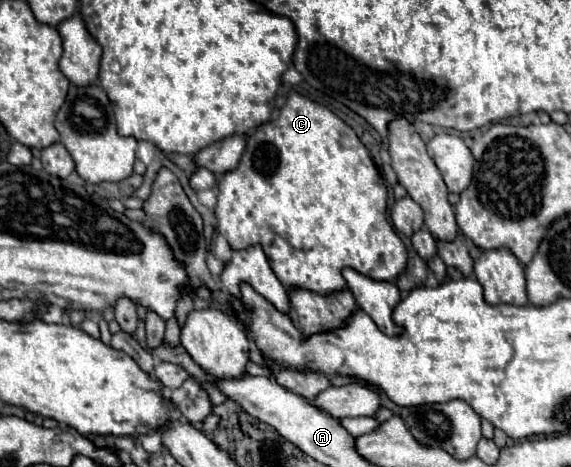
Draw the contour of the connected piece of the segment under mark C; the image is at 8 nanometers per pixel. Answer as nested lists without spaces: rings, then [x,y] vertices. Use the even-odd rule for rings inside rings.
[[[292,91],[286,99],[286,105],[280,109],[280,115],[276,121],[270,121],[262,127],[258,127],[254,131],[254,135],[248,137],[248,145],[246,145],[246,151],[238,163],[238,167],[234,171],[228,171],[226,175],[222,175],[222,179],[218,181],[216,185],[216,191],[218,191],[218,207],[216,207],[216,221],[218,221],[218,231],[220,235],[226,237],[228,245],[234,249],[234,251],[240,251],[240,249],[248,249],[252,245],[260,245],[262,251],[266,253],[266,257],[270,259],[270,267],[274,269],[274,273],[278,275],[280,283],[286,287],[286,289],[294,289],[294,287],[302,287],[302,289],[308,289],[308,291],[314,291],[314,293],[320,293],[320,295],[332,295],[334,291],[342,291],[346,287],[346,281],[342,277],[342,269],[344,267],[350,267],[374,281],[396,281],[398,275],[406,269],[406,263],[408,263],[408,253],[406,253],[406,247],[402,243],[402,239],[396,235],[394,227],[389,223],[388,217],[386,217],[386,185],[384,185],[384,179],[381,174],[378,173],[368,149],[362,145],[362,141],[358,139],[358,135],[342,121],[338,119],[330,109],[314,103],[312,99]]]

